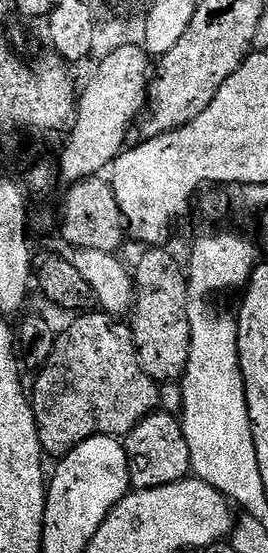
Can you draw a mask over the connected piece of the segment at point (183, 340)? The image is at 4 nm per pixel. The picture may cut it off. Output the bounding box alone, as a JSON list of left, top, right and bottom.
[129,248,191,382]

